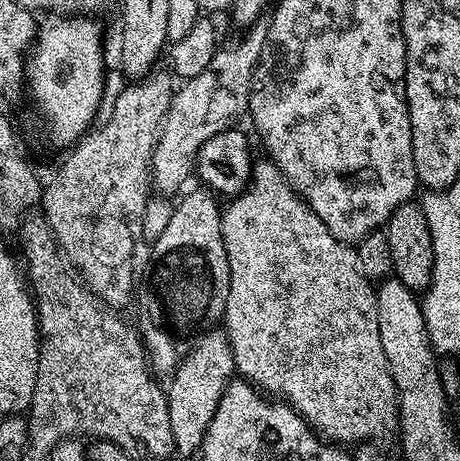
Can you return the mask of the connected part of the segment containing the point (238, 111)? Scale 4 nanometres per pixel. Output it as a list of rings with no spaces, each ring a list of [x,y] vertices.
[[[262,16],[244,31],[242,38],[234,42],[218,45],[215,56],[211,56],[211,64],[199,72],[199,76],[184,79],[174,89],[173,99],[161,122],[161,130],[157,133],[157,143],[153,149],[151,163],[151,186],[154,191],[162,190],[162,195],[170,196],[185,181],[195,174],[197,153],[211,136],[236,127],[242,117],[246,117],[251,96],[253,73],[259,64],[259,56],[263,52],[263,44],[267,44],[269,18]]]

